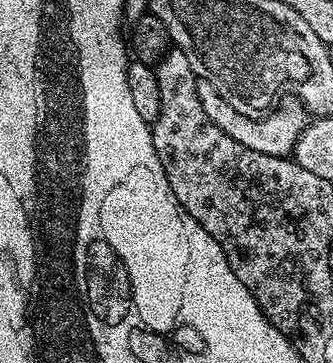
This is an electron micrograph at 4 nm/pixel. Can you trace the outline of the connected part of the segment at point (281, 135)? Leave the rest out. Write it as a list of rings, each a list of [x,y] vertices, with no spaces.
[[[200,80],[197,82],[197,98],[201,98],[201,107],[205,114],[216,124],[220,130],[225,130],[229,138],[234,138],[236,142],[241,142],[241,146],[249,146],[249,150],[257,150],[266,156],[285,156],[290,157],[295,150],[297,138],[303,133],[303,129],[309,123],[309,113],[302,104],[298,102],[283,102],[274,110],[262,115],[254,120],[245,114],[237,114],[217,90],[209,82]]]

